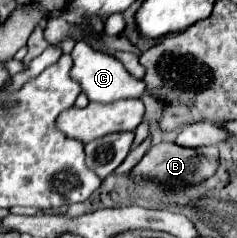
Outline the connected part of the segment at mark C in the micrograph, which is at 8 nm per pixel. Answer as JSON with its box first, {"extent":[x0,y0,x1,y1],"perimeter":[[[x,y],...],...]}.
{"extent":[71,40,145,102],"perimeter":[[[79,40],[71,52],[73,58],[73,68],[71,68],[71,78],[75,82],[81,84],[83,92],[87,94],[89,100],[95,102],[115,102],[115,100],[123,100],[123,98],[139,98],[145,94],[145,82],[133,78],[123,66],[121,62],[117,62],[117,58],[93,50],[87,42]]]}

